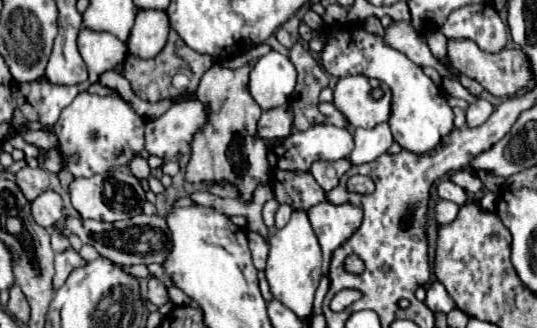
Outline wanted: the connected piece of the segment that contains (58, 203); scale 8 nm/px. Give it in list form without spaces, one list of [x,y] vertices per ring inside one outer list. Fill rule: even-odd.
[[[47,190],[37,200],[31,202],[31,214],[37,224],[51,228],[63,218],[63,200],[57,192]]]

